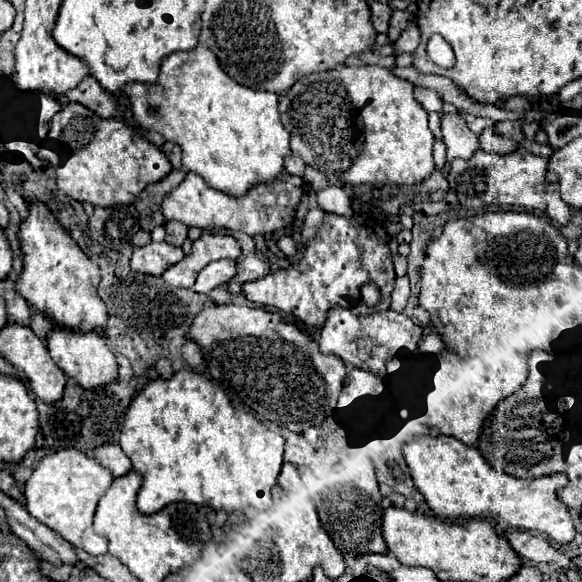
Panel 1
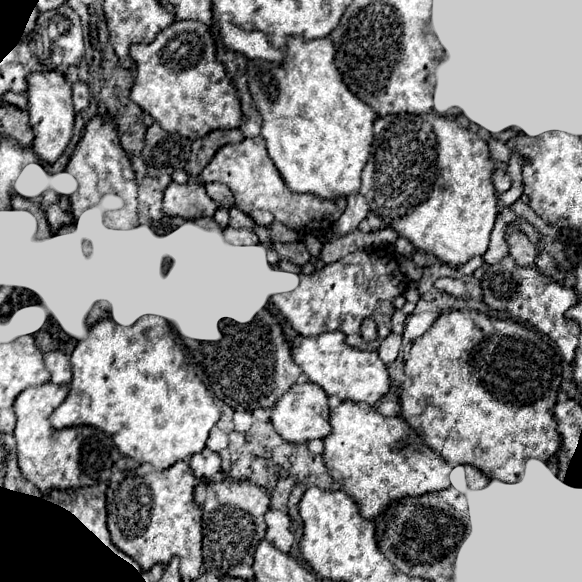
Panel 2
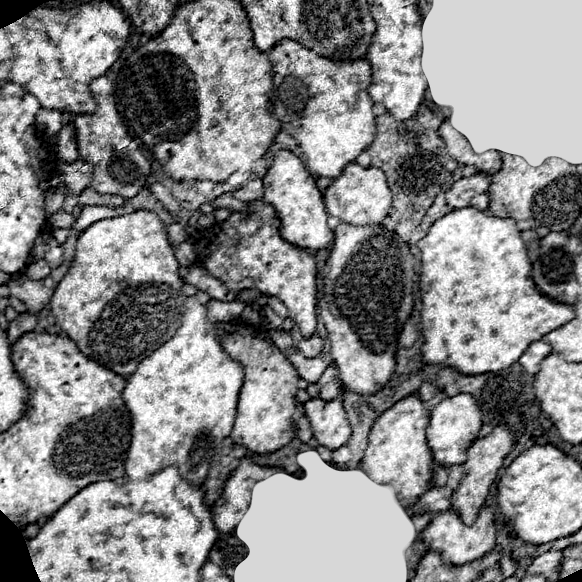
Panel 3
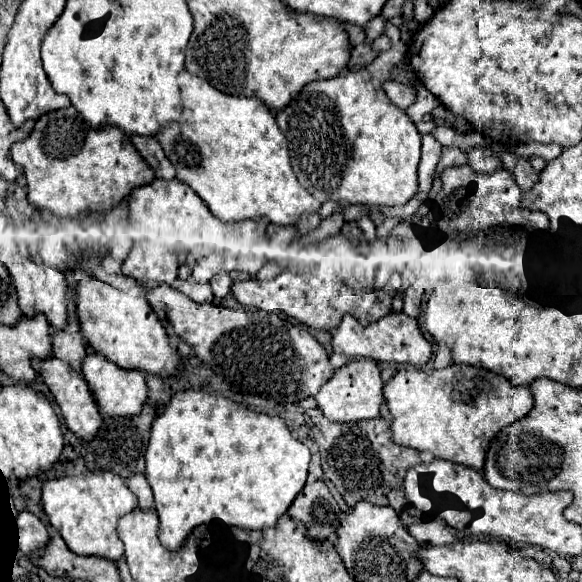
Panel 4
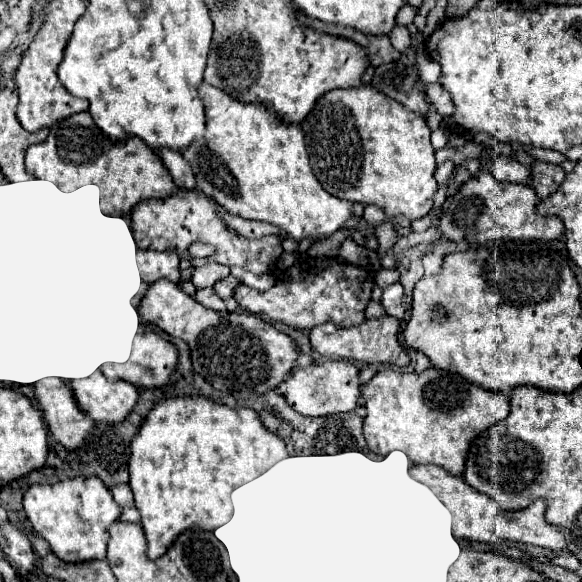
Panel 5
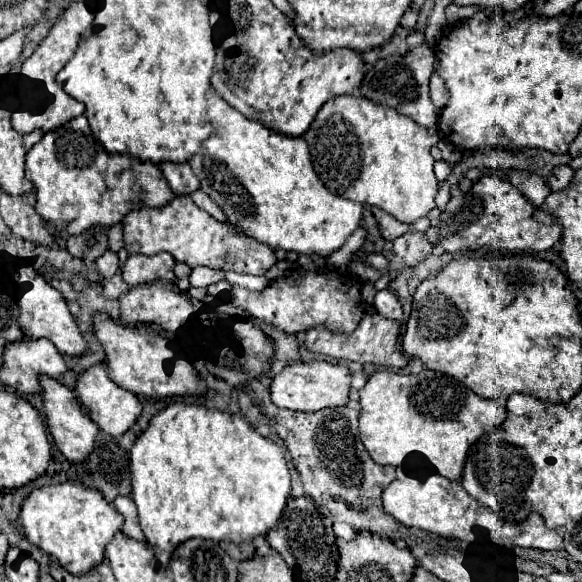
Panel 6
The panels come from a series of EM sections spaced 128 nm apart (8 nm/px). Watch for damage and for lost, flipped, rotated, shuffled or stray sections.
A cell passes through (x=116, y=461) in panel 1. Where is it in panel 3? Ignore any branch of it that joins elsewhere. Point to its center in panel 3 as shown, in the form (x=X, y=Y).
(x=530, y=360)

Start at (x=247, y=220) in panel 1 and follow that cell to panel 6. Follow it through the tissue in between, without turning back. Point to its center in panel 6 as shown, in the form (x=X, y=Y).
(x=192, y=236)

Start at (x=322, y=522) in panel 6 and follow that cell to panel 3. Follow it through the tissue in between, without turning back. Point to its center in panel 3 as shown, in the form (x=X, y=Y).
(x=471, y=191)

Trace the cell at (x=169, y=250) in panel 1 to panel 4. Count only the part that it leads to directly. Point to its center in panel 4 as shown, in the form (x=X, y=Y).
(x=152, y=264)

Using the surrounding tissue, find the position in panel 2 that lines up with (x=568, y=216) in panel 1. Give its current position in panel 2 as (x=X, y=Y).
(x=577, y=353)

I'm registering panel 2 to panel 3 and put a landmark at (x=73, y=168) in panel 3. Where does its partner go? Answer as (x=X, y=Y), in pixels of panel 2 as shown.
(x=540, y=265)

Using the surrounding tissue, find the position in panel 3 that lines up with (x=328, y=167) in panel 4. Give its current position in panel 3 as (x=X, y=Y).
(x=157, y=298)

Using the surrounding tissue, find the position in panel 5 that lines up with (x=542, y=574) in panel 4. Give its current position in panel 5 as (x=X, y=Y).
(x=525, y=573)

